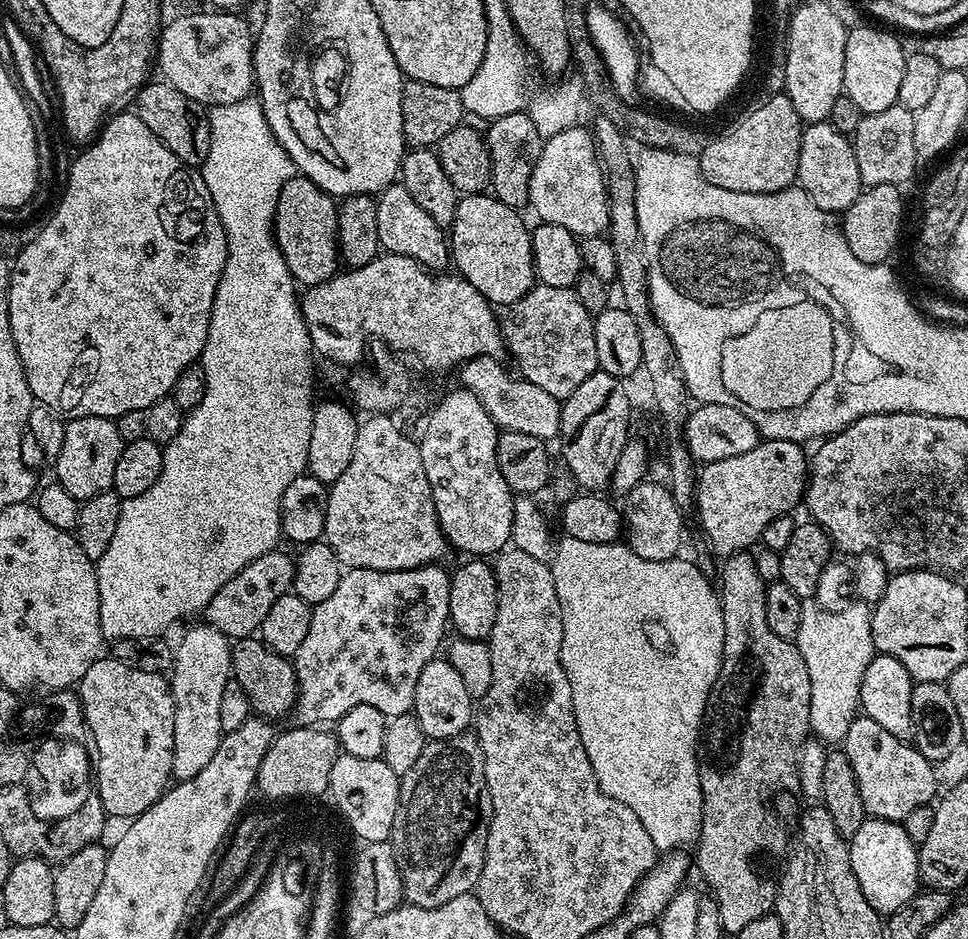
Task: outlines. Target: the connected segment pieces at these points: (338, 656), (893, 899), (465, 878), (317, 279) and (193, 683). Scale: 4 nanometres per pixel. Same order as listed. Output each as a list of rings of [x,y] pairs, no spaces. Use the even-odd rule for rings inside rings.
[[[439,563],[423,564],[420,568],[407,568],[397,572],[379,572],[378,570],[366,570],[365,568],[349,568],[341,575],[338,586],[334,589],[334,594],[326,598],[326,602],[315,605],[311,609],[312,617],[310,618],[310,628],[306,633],[306,638],[298,646],[294,655],[294,665],[297,676],[297,686],[299,692],[296,698],[294,709],[295,723],[297,725],[315,725],[324,726],[329,722],[341,720],[346,714],[346,710],[354,710],[354,706],[374,706],[374,710],[382,710],[386,718],[393,716],[407,716],[412,712],[412,699],[414,698],[414,686],[418,686],[418,674],[426,662],[437,659],[436,652],[445,643],[444,631],[447,633],[450,628],[448,615],[450,614],[450,579],[449,569],[440,568]]]
[[[865,818],[858,826],[858,834],[850,837],[848,846],[854,878],[866,894],[866,902],[886,918],[894,910],[906,906],[916,897],[920,882],[920,854],[918,845],[906,834],[903,823],[895,820]]]
[[[461,734],[445,740],[428,740],[422,750],[422,755],[418,757],[418,762],[414,762],[414,766],[410,766],[406,775],[400,777],[400,801],[398,802],[398,810],[394,814],[394,826],[390,837],[392,853],[398,866],[398,874],[402,878],[404,900],[419,908],[433,908],[450,902],[450,898],[458,898],[462,894],[472,892],[482,874],[482,866],[486,856],[486,838],[488,837],[491,817],[492,803],[490,802],[490,790],[486,786],[486,766],[482,758],[482,746],[476,740],[475,735]]]
[[[299,174],[290,177],[286,186],[282,186],[282,194],[278,194],[274,225],[276,245],[297,285],[321,284],[338,271],[341,258],[336,243],[336,205],[333,196]]]
[[[199,622],[184,637],[180,640],[180,645],[177,643],[174,648],[174,659],[170,669],[170,687],[172,689],[172,701],[176,704],[174,706],[174,762],[172,763],[172,775],[177,781],[189,780],[198,774],[198,770],[203,770],[209,764],[210,758],[214,758],[214,750],[218,750],[220,745],[220,737],[222,735],[220,727],[222,726],[222,718],[220,707],[222,703],[222,690],[226,690],[226,686],[233,679],[232,675],[232,644],[229,637],[223,636],[221,632],[213,624],[207,622]]]

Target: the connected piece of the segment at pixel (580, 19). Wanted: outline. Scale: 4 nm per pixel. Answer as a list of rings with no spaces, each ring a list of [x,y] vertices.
[[[572,12],[572,32],[568,35],[568,41],[572,47],[571,63],[580,71],[579,83],[582,85],[583,95],[597,109],[599,115],[610,118],[614,126],[624,131],[629,141],[640,143],[644,148],[657,148],[658,150],[670,150],[678,154],[690,154],[699,157],[700,152],[708,144],[709,137],[703,136],[696,128],[683,128],[676,120],[667,120],[664,116],[655,116],[647,112],[644,106],[627,105],[615,92],[611,84],[610,74],[603,61],[602,54],[591,40],[590,30],[587,28],[587,14],[580,16],[580,12]]]

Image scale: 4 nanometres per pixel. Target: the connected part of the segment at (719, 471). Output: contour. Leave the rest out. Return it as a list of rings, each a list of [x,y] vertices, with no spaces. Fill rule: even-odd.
[[[761,439],[746,454],[734,454],[734,458],[722,458],[722,462],[710,462],[699,469],[694,513],[720,558],[751,549],[775,516],[791,513],[791,508],[803,501],[810,460],[800,448],[795,440]]]

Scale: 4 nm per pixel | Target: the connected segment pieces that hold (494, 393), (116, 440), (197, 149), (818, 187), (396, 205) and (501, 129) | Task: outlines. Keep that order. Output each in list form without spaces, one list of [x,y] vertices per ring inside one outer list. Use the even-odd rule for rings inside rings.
[[[479,356],[468,360],[459,369],[459,383],[472,392],[486,406],[490,418],[497,429],[518,434],[530,434],[534,438],[545,442],[560,436],[561,401],[554,398],[554,394],[546,394],[542,386],[534,386],[530,381],[511,376],[500,365],[499,359],[491,356]]]
[[[77,416],[64,425],[62,450],[56,455],[55,483],[61,484],[78,501],[94,498],[94,494],[109,491],[114,478],[114,465],[124,449],[124,439],[118,434],[115,419],[106,416]]]
[[[149,82],[136,96],[134,111],[183,164],[199,166],[204,163],[210,150],[210,122],[205,105],[186,98],[186,94],[182,94],[182,90],[174,90],[174,86],[163,82]]]
[[[828,120],[807,125],[800,133],[796,179],[814,206],[833,214],[843,214],[847,208],[854,206],[854,198],[858,198],[862,191],[858,158],[852,149],[851,139],[843,136]]]
[[[393,182],[375,197],[375,201],[378,206],[378,242],[385,253],[393,252],[399,256],[414,258],[414,262],[418,262],[429,270],[444,270],[447,269],[444,267],[449,267],[450,240],[445,229],[438,222],[434,222],[434,218],[430,218],[430,214],[426,214],[426,210],[422,210],[418,202],[414,202],[410,190],[406,190],[399,182]]]
[[[522,111],[511,112],[491,121],[486,128],[486,139],[490,150],[491,195],[496,196],[506,206],[523,209],[523,204],[525,207],[529,203],[530,178],[544,149],[545,137],[538,134],[538,126],[534,126],[527,111]]]

